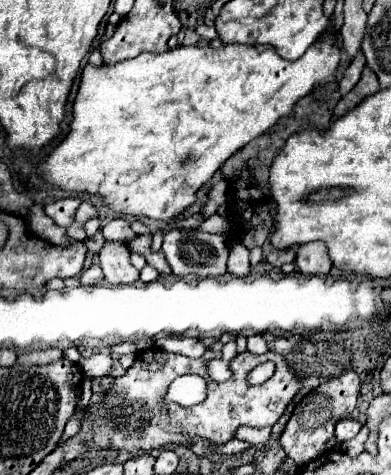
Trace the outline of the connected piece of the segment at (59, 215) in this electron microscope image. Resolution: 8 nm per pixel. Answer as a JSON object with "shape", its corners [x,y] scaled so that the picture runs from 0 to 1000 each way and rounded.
{"shape":[[[159,417],[159,421],[143,421],[123,434],[113,434],[113,446],[159,480],[174,480],[184,467],[189,467],[189,446],[194,438],[205,434],[210,421],[199,417]]]}

